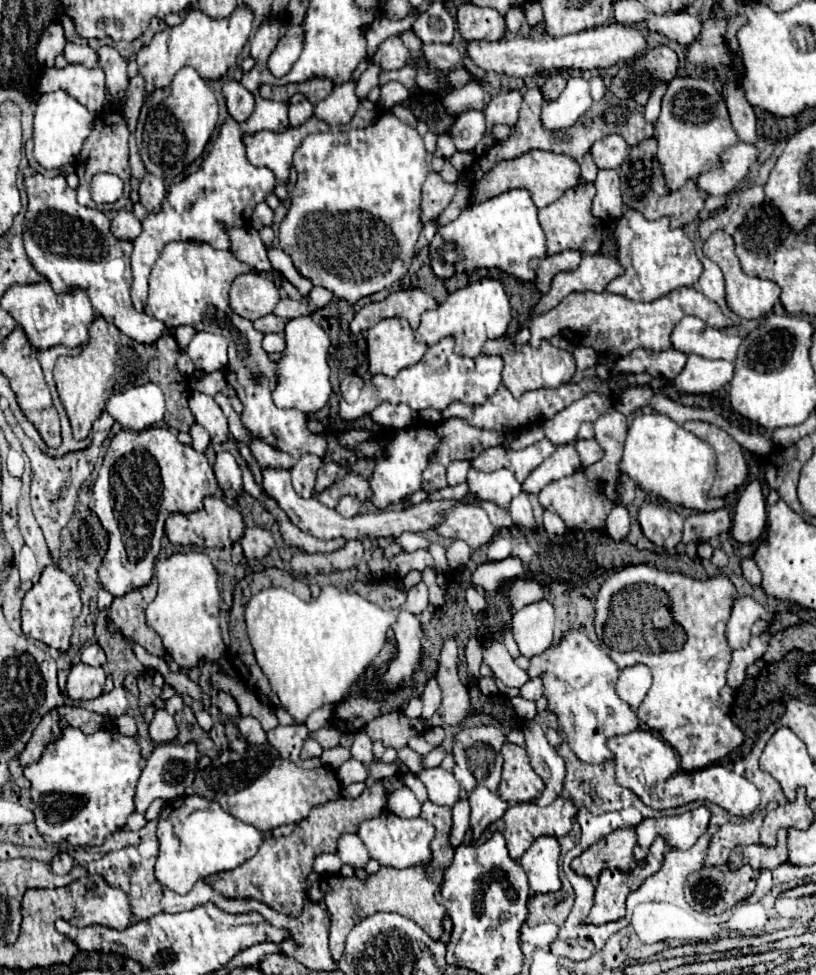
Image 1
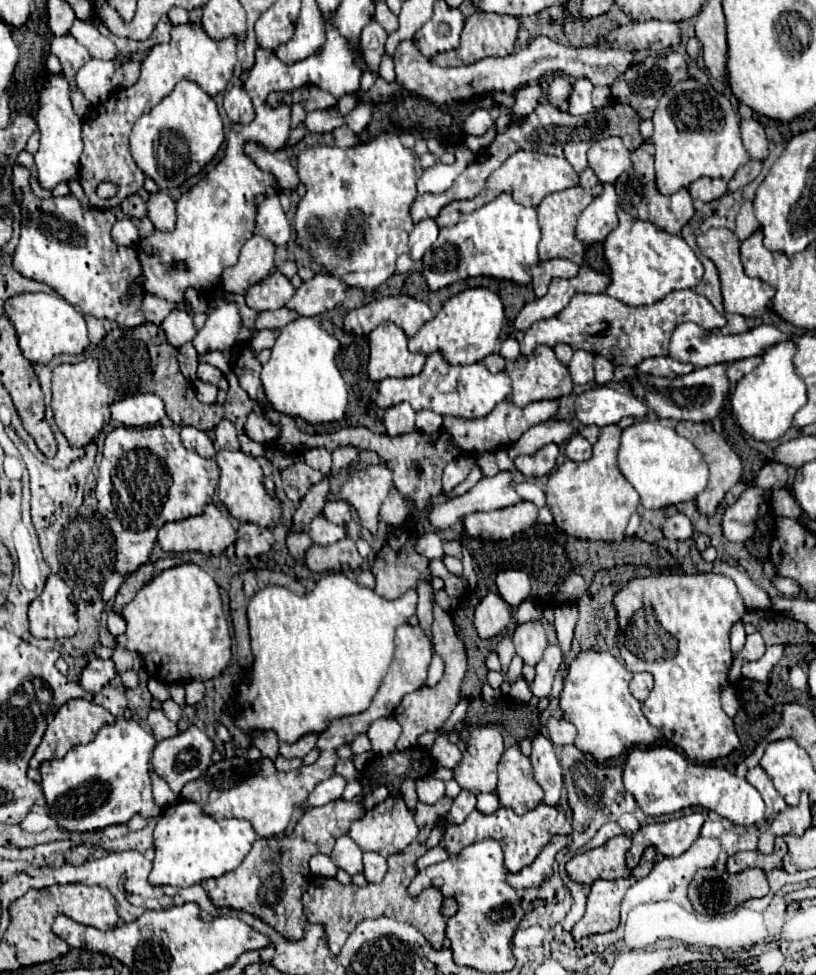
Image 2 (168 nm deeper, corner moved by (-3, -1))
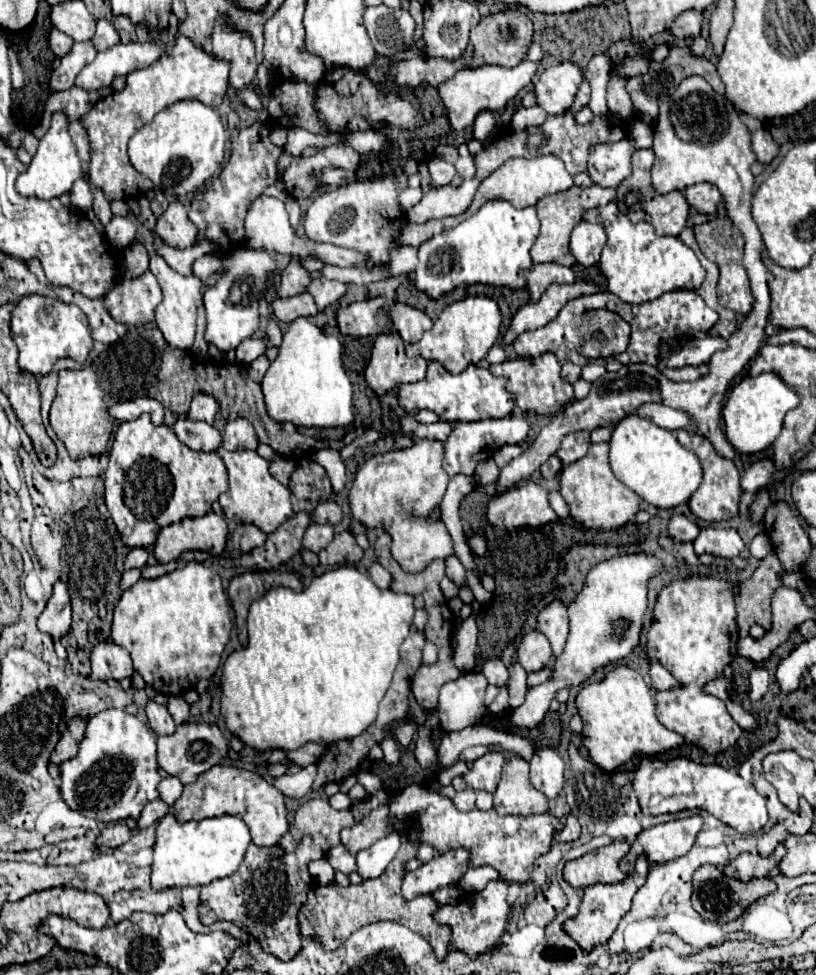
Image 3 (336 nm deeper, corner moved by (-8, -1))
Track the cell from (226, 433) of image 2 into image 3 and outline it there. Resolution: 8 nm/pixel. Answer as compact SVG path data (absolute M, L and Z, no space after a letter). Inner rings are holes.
M234 419L234 421L228 421L222 439L224 439L222 447L228 449L228 451L256 449L256 445L258 445L254 427L252 427L252 423L246 421L246 419Z

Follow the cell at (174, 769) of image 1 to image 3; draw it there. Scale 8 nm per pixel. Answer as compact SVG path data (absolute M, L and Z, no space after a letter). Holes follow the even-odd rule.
M182 723L182 725L178 725L174 735L158 737L158 765L168 775L178 777L184 785L196 781L198 775L202 775L210 767L218 765L226 755L228 755L228 743L216 725Z

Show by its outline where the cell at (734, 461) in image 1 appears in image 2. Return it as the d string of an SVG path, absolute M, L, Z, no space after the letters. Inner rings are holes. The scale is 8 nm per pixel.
M679 421L675 431L681 435L681 437L687 437L699 451L701 455L705 457L707 465L709 465L709 483L705 487L705 491L701 491L695 499L697 503L697 511L705 517L711 517L715 515L719 503L723 501L725 493L741 479L741 471L743 471L743 465L741 465L741 459L737 457L737 453L725 443L725 439L713 431L713 427L709 423L693 423L693 421Z

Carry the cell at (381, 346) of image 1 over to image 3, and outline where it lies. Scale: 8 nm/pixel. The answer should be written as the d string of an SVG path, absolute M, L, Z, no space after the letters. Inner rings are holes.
M398 331L382 333L374 341L372 359L364 371L368 387L376 395L384 395L398 383L416 383L426 375L428 361L424 357L408 357Z

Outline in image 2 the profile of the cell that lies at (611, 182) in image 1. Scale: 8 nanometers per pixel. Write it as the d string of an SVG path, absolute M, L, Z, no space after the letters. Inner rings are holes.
M605 185L603 195L593 199L593 203L581 213L575 237L583 245L593 245L603 241L617 227L617 195L613 185Z

